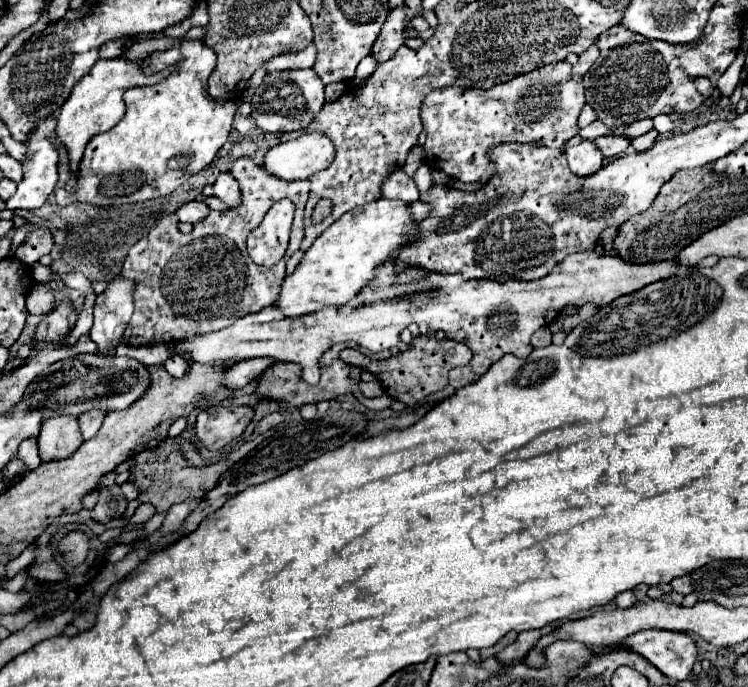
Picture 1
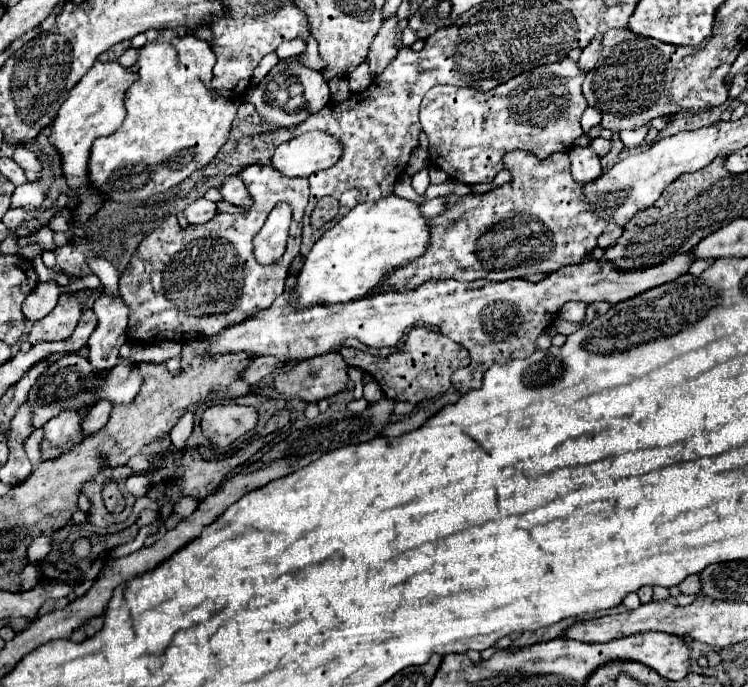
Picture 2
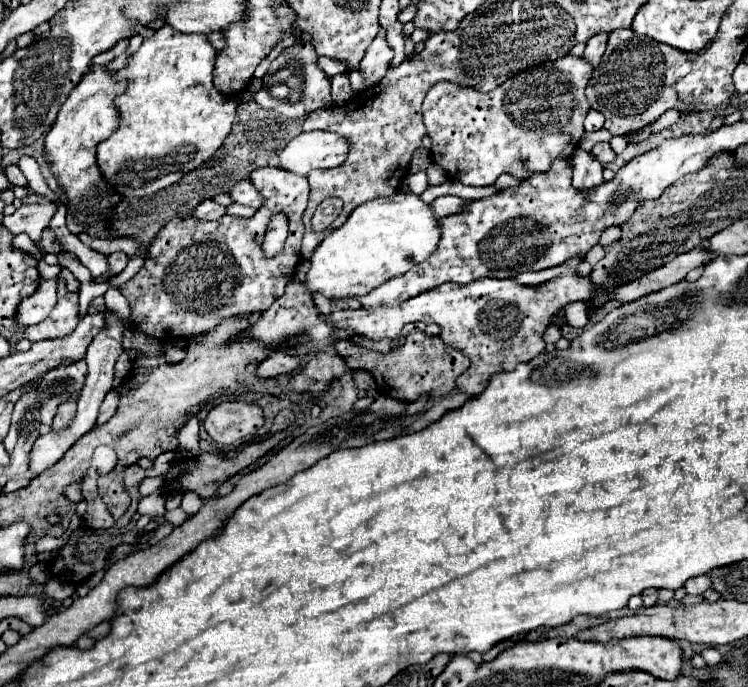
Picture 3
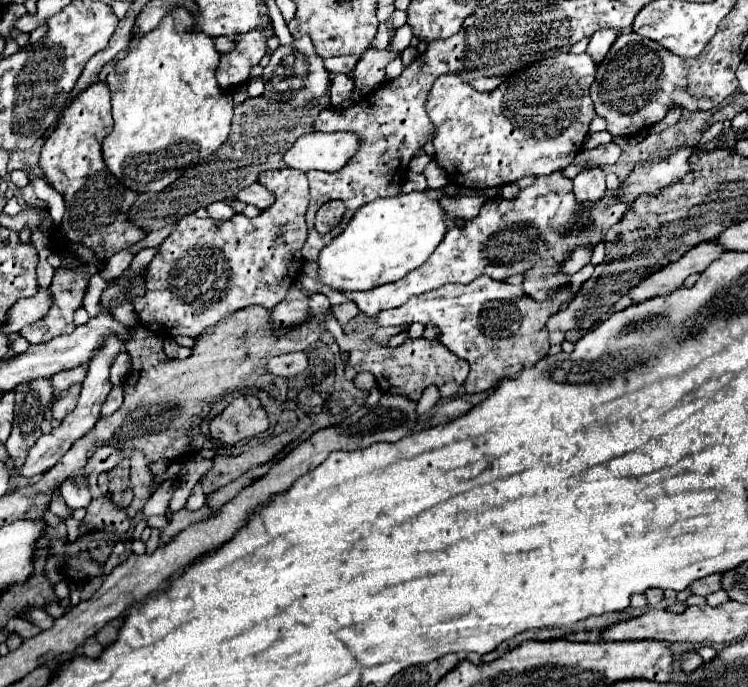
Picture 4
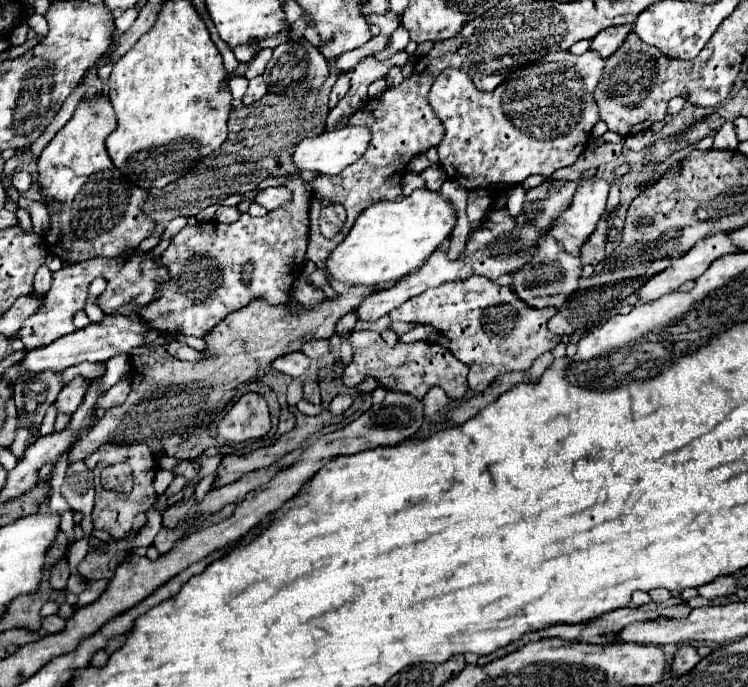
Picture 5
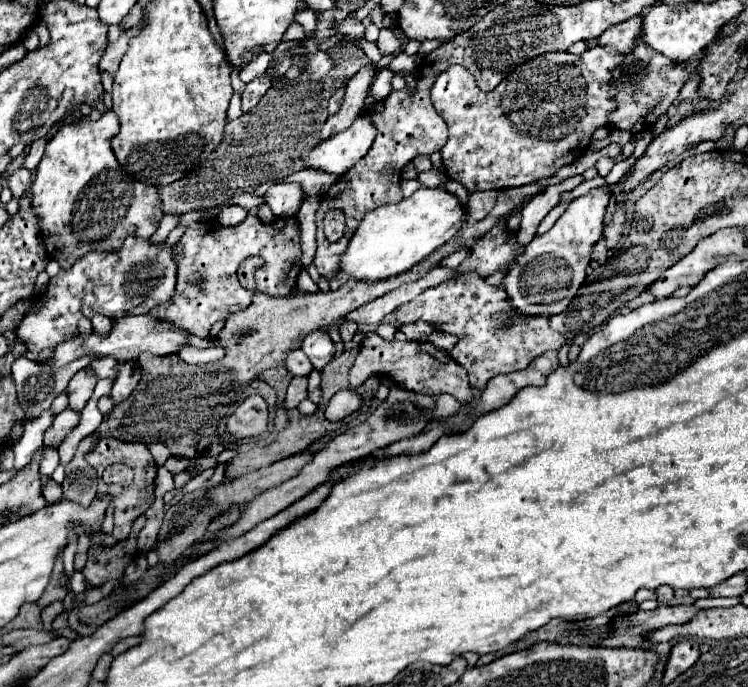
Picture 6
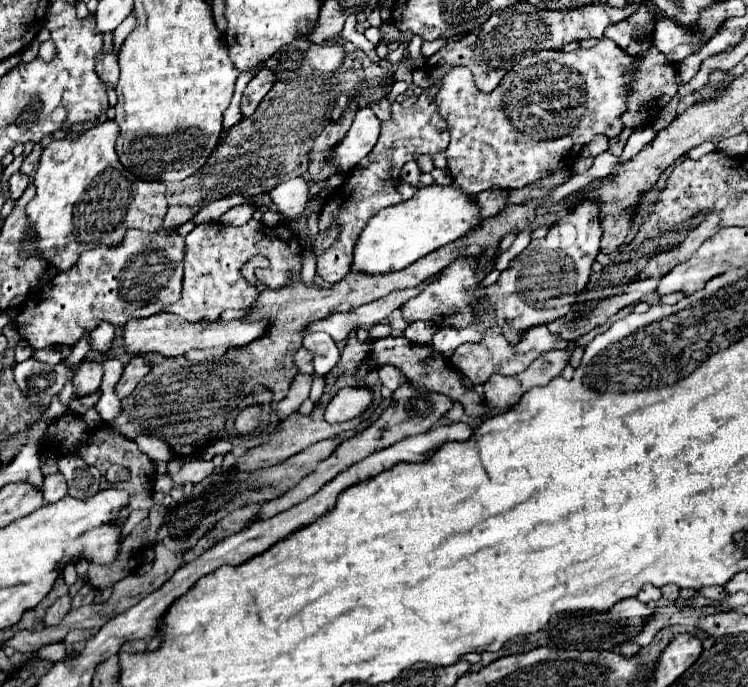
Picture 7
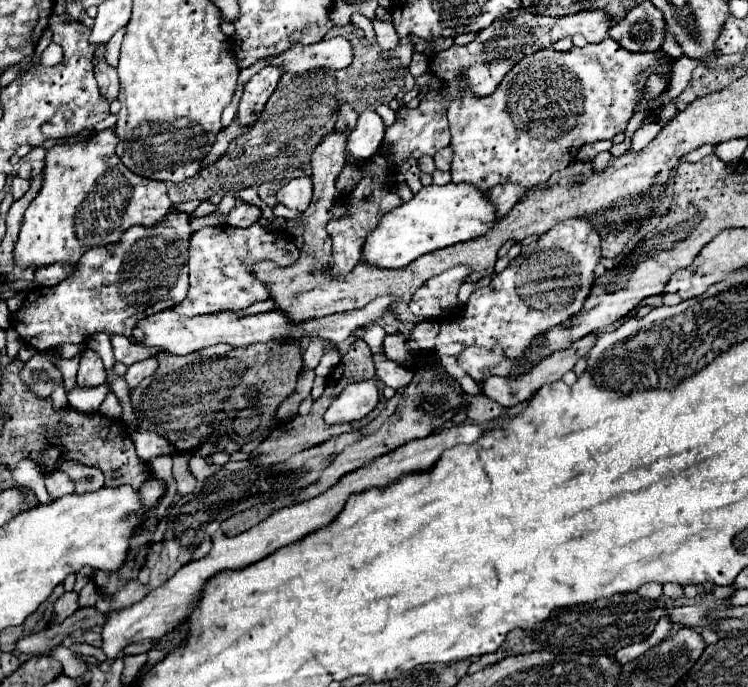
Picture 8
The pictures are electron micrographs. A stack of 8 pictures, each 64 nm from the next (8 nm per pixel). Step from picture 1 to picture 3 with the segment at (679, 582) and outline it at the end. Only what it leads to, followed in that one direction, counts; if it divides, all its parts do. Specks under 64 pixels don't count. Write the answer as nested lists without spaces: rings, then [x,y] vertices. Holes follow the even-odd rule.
[[[696,576],[696,578],[690,578],[684,584],[684,588],[686,588],[686,594],[702,594],[704,590],[710,588],[710,580],[708,576]]]

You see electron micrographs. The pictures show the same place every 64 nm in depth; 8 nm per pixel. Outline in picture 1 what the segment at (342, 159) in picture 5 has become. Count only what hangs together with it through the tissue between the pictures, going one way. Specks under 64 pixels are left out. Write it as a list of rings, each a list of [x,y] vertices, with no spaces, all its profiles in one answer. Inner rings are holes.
[[[318,132],[302,134],[296,140],[276,144],[264,154],[262,168],[280,180],[308,180],[332,164],[334,146]]]

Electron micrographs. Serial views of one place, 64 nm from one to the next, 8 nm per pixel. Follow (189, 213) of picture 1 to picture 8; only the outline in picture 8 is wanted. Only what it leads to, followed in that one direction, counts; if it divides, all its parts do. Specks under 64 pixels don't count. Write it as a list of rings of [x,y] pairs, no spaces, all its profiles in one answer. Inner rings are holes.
[[[240,204],[240,206],[232,208],[232,212],[226,216],[226,224],[246,228],[246,226],[254,224],[258,218],[260,218],[260,210],[256,206],[252,206],[252,204]]]

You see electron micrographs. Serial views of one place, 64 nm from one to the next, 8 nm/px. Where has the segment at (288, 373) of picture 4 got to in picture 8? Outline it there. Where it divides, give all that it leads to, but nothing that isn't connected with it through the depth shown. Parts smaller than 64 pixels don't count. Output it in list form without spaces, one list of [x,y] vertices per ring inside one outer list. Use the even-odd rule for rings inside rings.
[[[314,340],[314,342],[302,352],[302,364],[304,364],[306,368],[316,368],[316,366],[318,366],[318,360],[320,360],[320,356],[322,356],[322,350],[324,350],[324,346],[320,344],[320,340]]]

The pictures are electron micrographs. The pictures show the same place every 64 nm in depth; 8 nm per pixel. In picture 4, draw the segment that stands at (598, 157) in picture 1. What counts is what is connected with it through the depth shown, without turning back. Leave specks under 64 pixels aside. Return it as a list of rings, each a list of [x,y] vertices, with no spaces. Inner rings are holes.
[[[588,166],[574,178],[574,194],[578,202],[596,202],[604,196],[606,182],[604,182],[604,170],[600,166]]]

